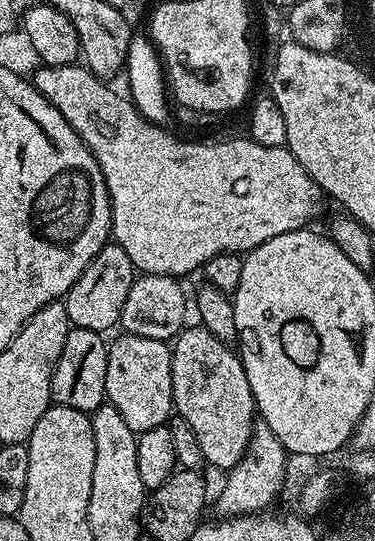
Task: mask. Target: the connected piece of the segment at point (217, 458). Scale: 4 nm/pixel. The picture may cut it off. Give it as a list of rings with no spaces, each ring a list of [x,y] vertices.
[[[202,327],[184,328],[171,345],[171,374],[173,375],[174,412],[193,427],[193,435],[197,435],[197,444],[201,447],[201,455],[208,466],[226,471],[243,457],[247,444],[255,434],[257,410],[253,391],[249,387],[249,379],[245,375],[243,360],[230,344],[218,341],[208,329]]]

